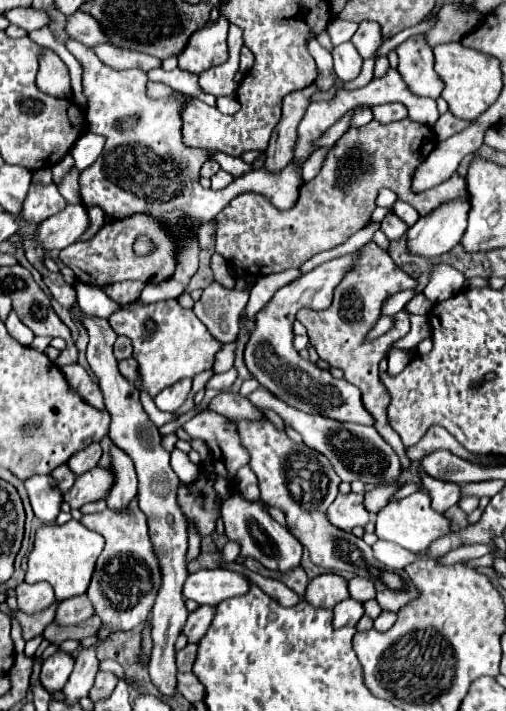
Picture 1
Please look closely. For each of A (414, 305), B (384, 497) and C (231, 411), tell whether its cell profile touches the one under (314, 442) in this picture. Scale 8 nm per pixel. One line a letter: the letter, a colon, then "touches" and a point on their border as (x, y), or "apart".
A: apart
B: touches (387, 483)
C: touches (252, 403)

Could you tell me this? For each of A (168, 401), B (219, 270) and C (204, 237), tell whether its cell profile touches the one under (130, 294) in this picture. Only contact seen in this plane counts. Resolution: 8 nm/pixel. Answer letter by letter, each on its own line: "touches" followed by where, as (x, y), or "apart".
A: apart
B: apart
C: apart

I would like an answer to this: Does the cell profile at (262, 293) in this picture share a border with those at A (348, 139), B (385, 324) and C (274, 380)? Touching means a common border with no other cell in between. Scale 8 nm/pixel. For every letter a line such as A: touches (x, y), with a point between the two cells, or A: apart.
A: touches (277, 272)
B: apart
C: touches (272, 296)

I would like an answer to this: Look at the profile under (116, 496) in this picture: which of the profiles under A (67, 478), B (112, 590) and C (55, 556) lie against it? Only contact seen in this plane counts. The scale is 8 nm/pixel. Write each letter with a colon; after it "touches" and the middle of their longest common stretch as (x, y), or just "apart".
A: apart
B: touches (125, 508)
C: apart

